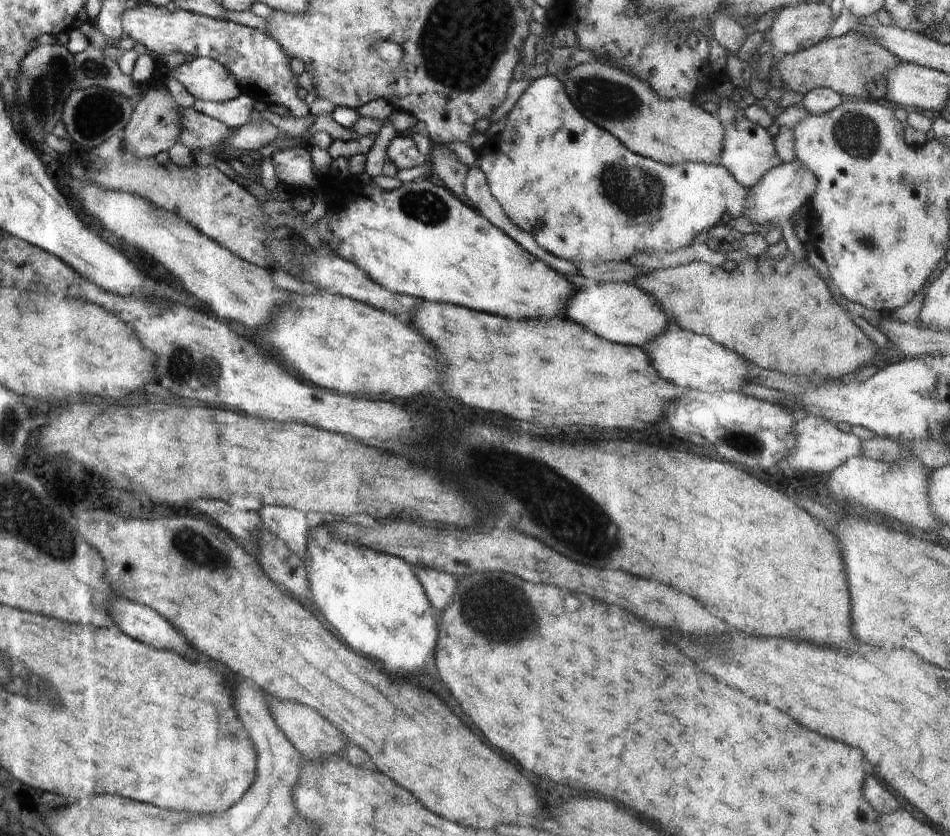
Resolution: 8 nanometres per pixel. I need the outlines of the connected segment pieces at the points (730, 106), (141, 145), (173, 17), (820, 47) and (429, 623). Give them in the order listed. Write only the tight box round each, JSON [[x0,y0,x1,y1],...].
[[694,90,782,189],[123,81,181,157],[122,2,310,118],[777,31,902,102],[303,523,438,676]]

